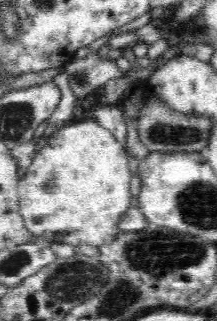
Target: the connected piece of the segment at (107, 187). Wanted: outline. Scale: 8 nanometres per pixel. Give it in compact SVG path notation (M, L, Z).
M96 120L68 122L57 128L48 138L47 144L35 154L24 177L18 182L19 210L25 228L43 244L63 242L76 248L81 244L97 247L109 244L121 234L118 222L131 204L129 184L132 174L128 167L130 157L113 133Z

